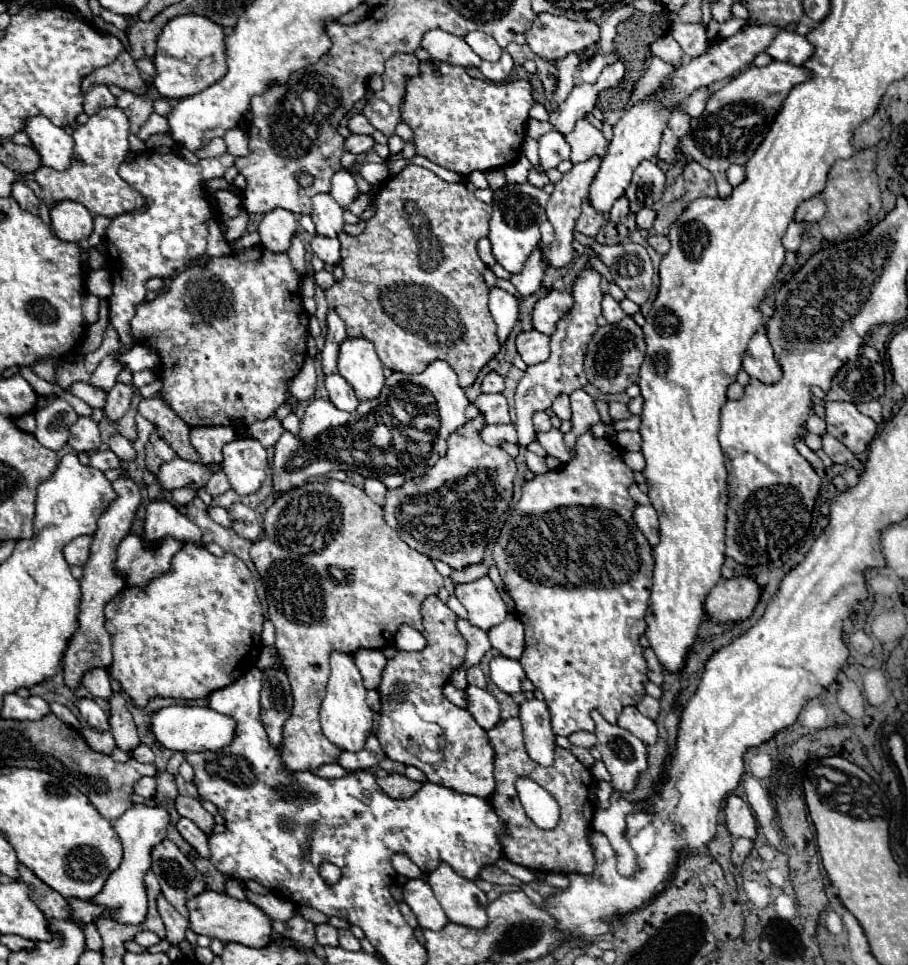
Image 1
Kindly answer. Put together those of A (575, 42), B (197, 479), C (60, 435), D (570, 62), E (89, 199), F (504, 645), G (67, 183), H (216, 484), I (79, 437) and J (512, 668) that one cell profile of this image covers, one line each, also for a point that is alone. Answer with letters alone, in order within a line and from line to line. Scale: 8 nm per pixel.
A
B
C
D
E G
F
H
I
J

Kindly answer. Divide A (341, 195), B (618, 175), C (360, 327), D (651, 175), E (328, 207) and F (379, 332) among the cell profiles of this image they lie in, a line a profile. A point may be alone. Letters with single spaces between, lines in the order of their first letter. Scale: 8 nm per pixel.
A
B
C F
D
E

